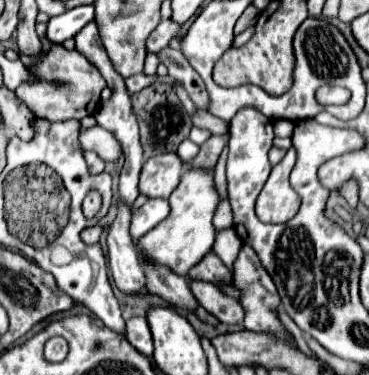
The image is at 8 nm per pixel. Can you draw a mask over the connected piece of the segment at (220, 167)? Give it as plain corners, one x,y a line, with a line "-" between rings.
228,145
223,149
219,160
215,166
214,182
216,189
223,199
228,199
227,181
226,181
226,161
228,157

